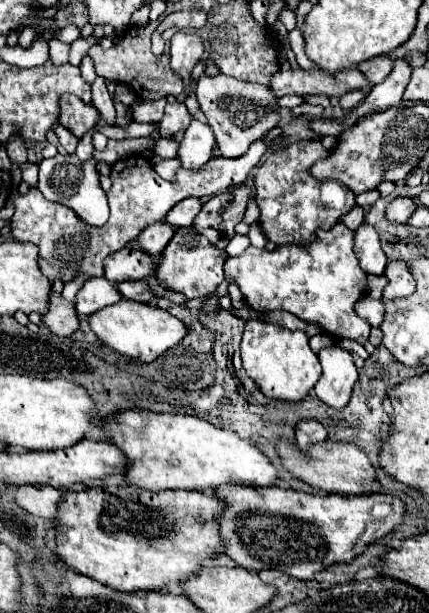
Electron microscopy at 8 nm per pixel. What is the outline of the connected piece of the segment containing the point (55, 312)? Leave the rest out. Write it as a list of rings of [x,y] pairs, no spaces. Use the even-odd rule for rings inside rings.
[[[59,295],[49,297],[49,309],[41,315],[43,325],[57,337],[69,337],[77,331],[79,319],[71,301],[65,301]]]

